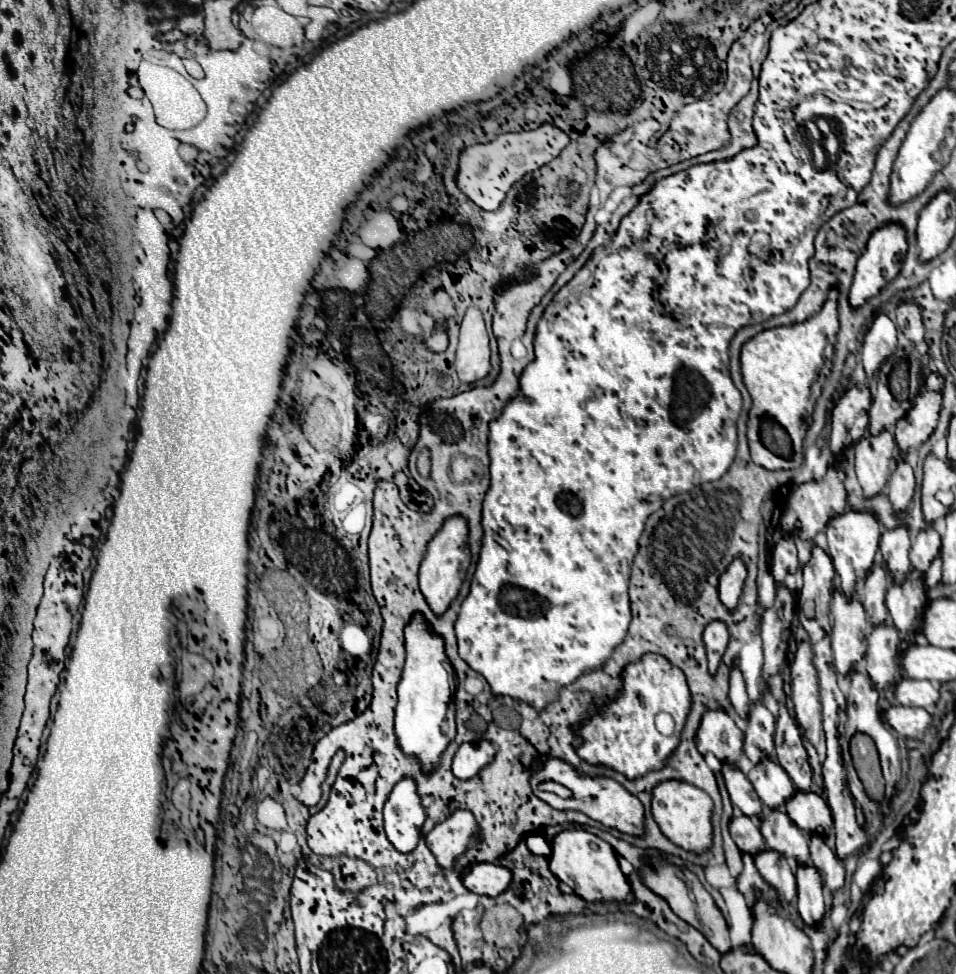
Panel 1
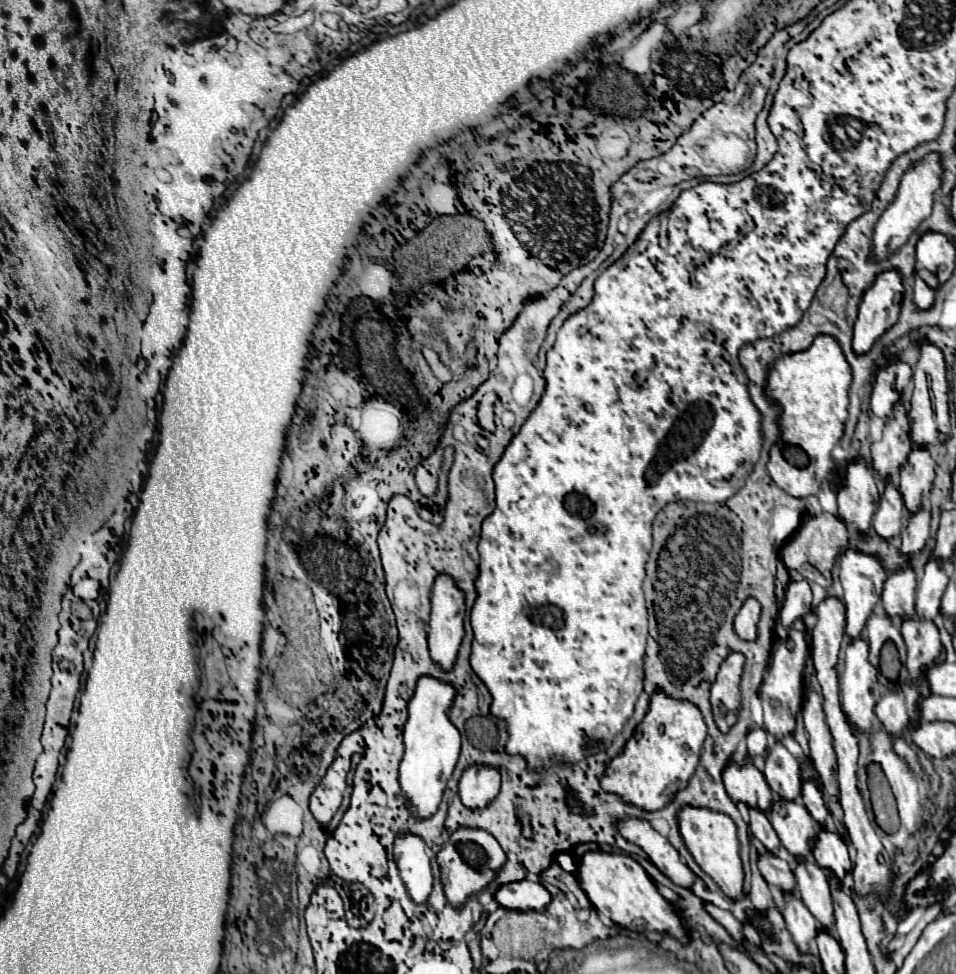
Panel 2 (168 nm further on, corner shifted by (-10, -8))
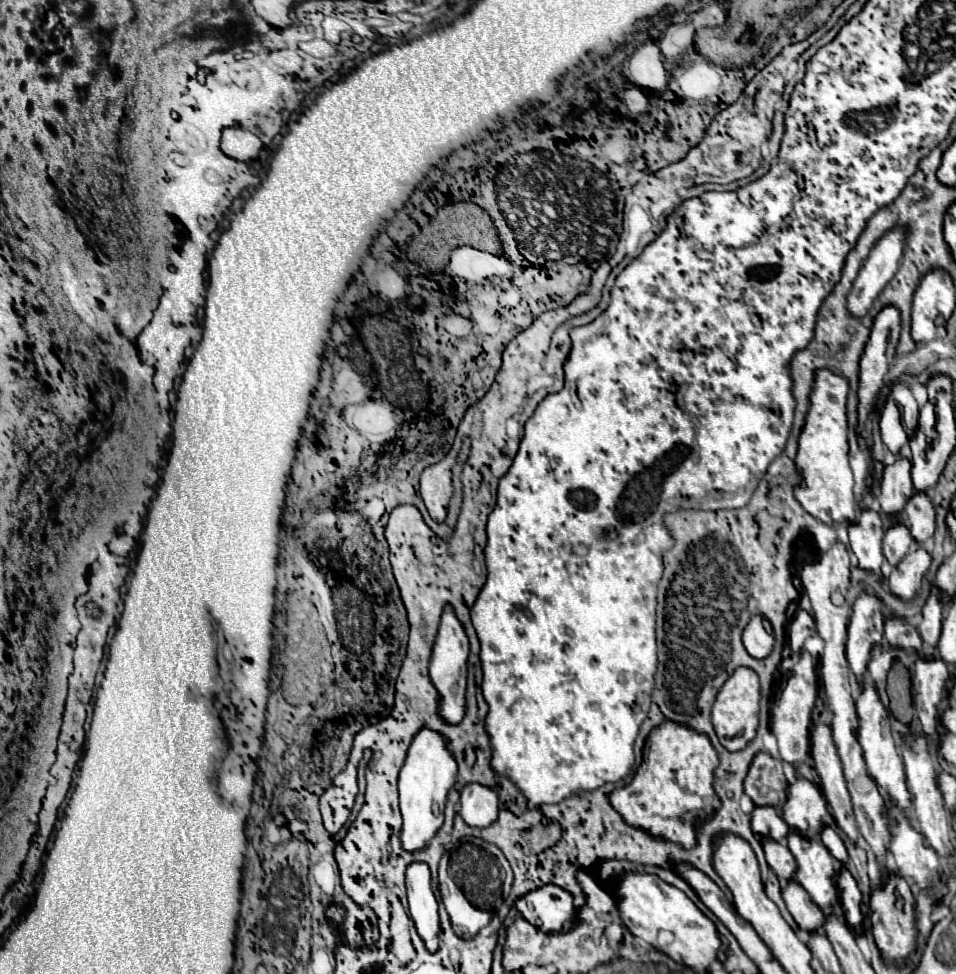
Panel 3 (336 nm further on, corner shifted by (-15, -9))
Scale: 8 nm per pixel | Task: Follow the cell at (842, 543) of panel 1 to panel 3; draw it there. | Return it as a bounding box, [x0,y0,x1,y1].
[847,591,883,685]

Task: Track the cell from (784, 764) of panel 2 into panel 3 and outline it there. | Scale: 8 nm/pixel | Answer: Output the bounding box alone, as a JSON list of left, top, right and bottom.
[783,775,833,841]

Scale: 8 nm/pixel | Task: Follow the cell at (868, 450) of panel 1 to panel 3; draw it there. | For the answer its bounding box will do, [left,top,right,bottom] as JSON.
[883,519,911,565]

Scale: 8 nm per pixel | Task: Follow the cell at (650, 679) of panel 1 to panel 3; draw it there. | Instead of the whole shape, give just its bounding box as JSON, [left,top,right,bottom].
[611,721,721,849]

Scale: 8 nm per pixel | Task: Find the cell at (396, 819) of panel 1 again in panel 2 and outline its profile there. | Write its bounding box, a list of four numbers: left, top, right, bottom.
[394,832,432,904]

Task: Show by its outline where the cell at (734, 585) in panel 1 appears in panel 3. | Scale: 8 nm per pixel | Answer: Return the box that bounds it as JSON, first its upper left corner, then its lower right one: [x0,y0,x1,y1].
[743,615,773,659]

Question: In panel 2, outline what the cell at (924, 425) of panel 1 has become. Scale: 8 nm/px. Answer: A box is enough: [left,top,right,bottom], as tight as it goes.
[898,446,934,512]

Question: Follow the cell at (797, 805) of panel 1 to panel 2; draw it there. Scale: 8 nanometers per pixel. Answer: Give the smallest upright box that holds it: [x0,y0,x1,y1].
[812,828,852,880]

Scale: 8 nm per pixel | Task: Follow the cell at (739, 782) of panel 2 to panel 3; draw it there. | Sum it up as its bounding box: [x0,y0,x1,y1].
[751,807,789,841]

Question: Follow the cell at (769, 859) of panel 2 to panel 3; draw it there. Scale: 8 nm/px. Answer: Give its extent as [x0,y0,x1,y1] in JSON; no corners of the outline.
[781,881,825,933]

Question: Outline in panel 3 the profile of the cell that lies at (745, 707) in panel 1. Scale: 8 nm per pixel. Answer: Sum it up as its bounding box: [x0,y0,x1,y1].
[745,753,789,809]

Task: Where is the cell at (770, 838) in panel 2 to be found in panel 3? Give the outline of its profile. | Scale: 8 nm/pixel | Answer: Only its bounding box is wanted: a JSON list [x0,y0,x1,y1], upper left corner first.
[763,843,797,881]

